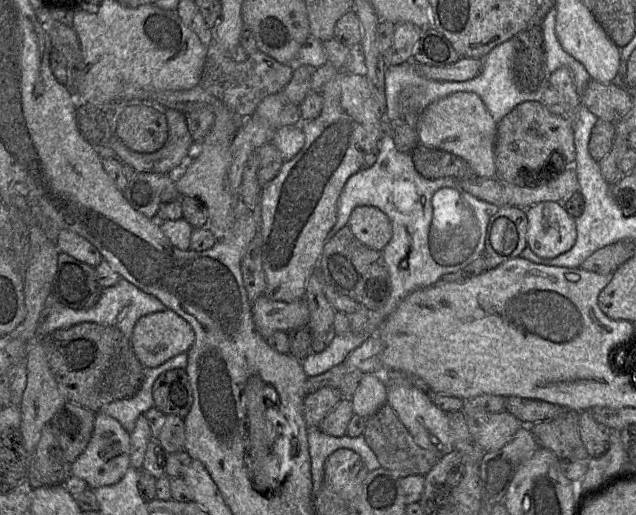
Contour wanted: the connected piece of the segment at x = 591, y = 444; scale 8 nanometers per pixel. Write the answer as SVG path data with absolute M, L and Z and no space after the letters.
M590 411L580 412L579 434L589 458L603 455L609 447L611 429L594 420Z

